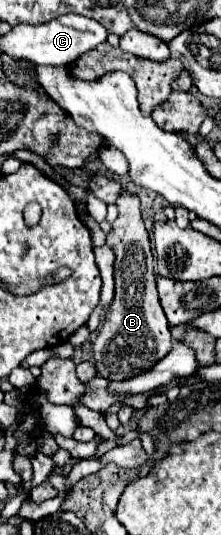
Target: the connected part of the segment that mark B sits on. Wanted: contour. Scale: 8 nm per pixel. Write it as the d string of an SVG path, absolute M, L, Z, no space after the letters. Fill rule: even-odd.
M123 189L117 207L119 217L113 221L113 229L107 235L107 245L115 251L115 297L101 331L93 341L93 365L97 367L97 375L109 381L125 381L149 371L173 347L169 323L157 297L153 255L149 233L139 211L139 197Z

